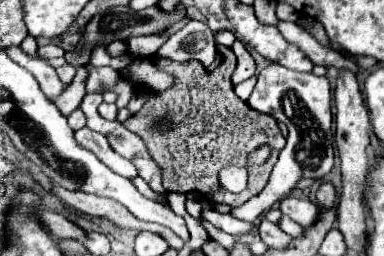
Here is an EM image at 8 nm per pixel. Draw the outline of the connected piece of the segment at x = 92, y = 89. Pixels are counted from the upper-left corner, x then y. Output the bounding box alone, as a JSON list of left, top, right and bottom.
[86,67,134,107]

